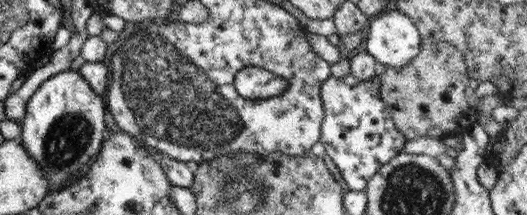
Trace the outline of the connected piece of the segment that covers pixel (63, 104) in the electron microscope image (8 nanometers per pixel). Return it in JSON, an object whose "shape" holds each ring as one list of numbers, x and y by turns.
{"shape":[[64,70,52,77,46,78,32,92,26,102,25,115,18,126,21,129,20,144,25,155,36,163,40,174,51,190,58,190,70,186,78,179,79,172,82,172,98,155,104,141,108,128,107,114,103,103,102,95,94,93,92,87,80,77,77,70]]}

